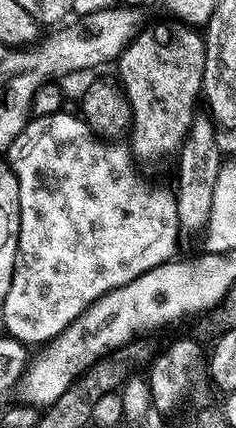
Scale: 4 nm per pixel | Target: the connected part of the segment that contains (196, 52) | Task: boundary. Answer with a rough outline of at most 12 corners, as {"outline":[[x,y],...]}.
{"outline":[[146,22],[115,63],[131,151],[172,156],[203,91],[202,32]]}

